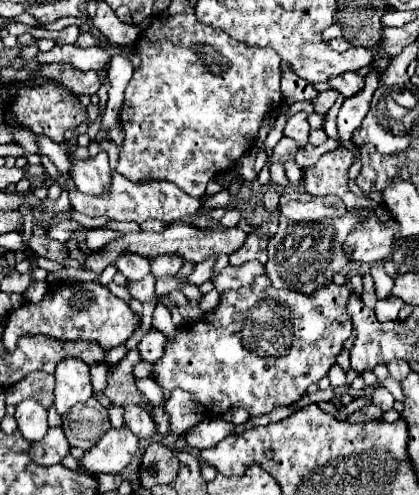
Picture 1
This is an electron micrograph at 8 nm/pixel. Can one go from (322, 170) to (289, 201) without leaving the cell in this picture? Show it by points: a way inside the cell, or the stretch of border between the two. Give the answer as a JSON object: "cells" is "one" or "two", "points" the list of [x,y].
{"cells":"two","points":[[301,187],[303,191],[312,194],[312,196],[337,196],[337,199],[344,202],[347,210]]}

